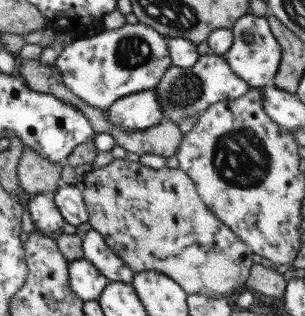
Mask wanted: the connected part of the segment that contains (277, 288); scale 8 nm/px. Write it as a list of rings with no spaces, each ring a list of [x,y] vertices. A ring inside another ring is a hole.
[[[252,264],[245,280],[246,290],[258,291],[266,297],[281,298],[287,281],[274,268]]]

